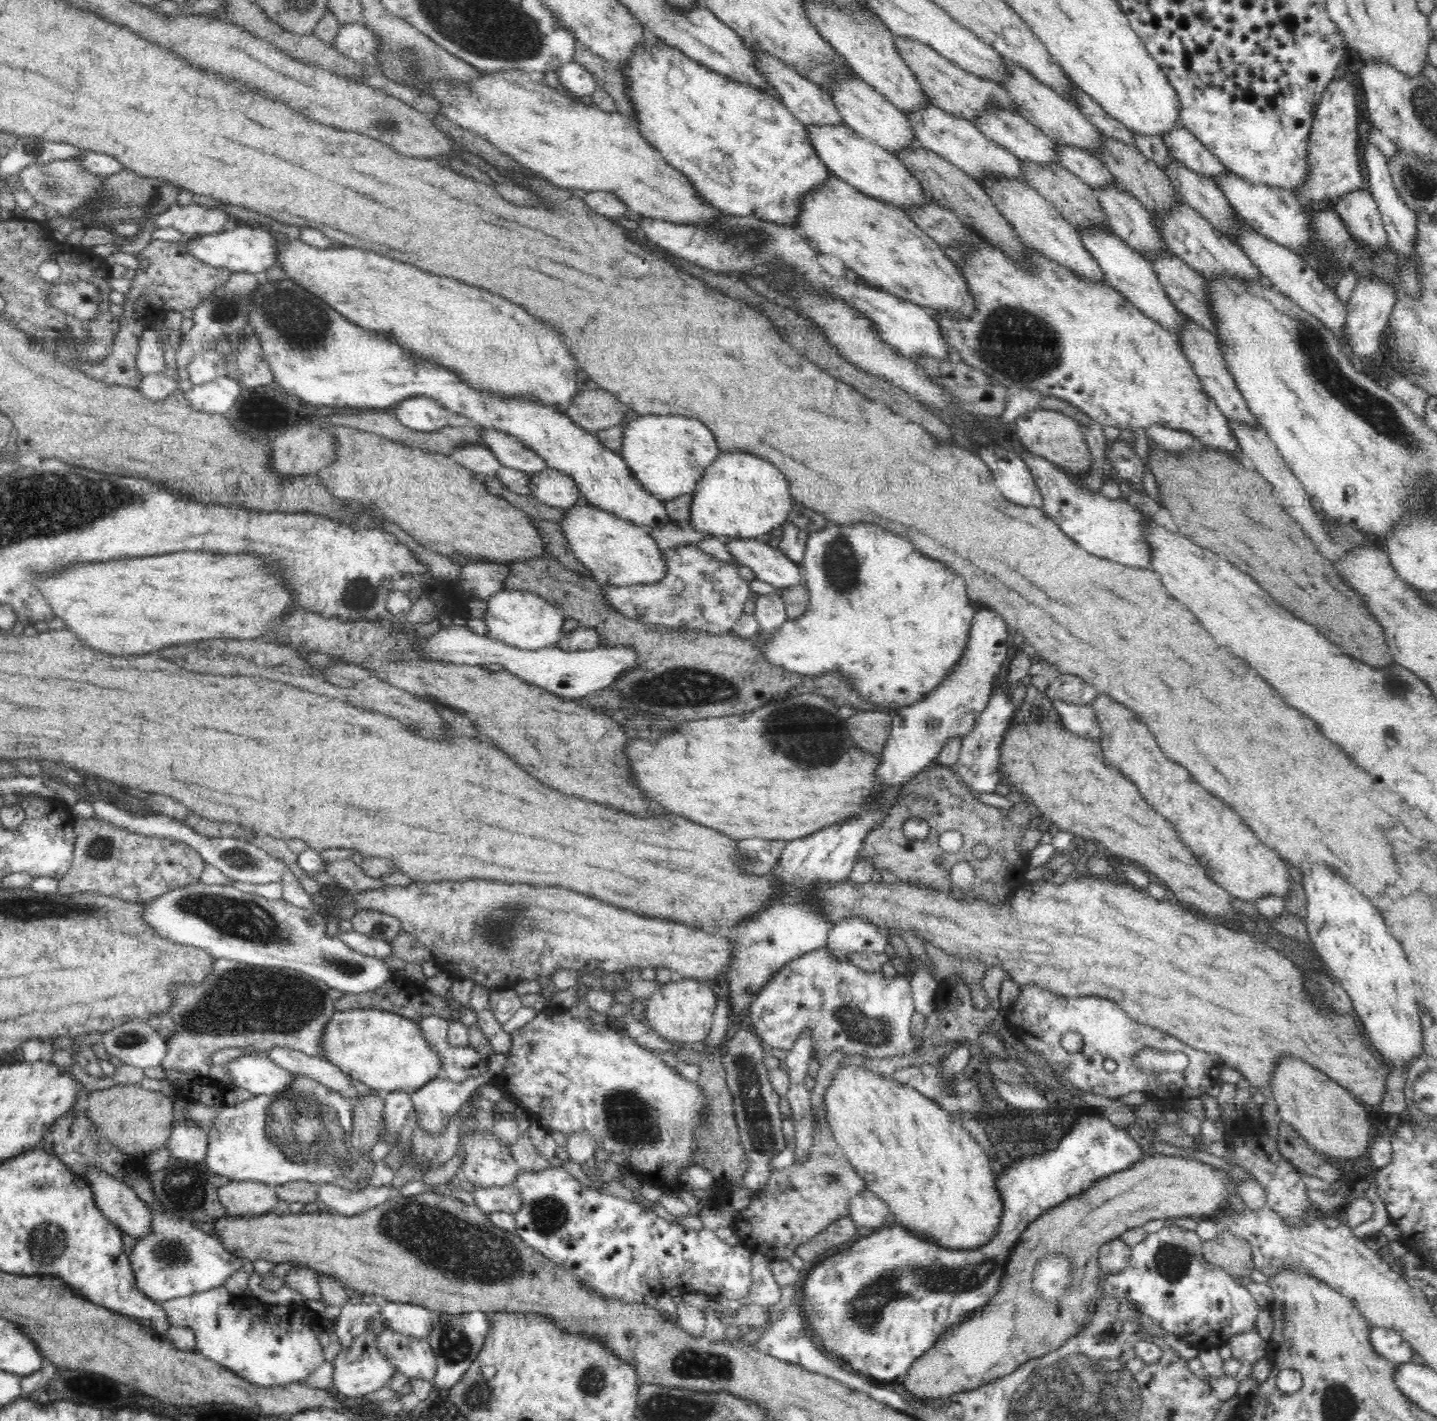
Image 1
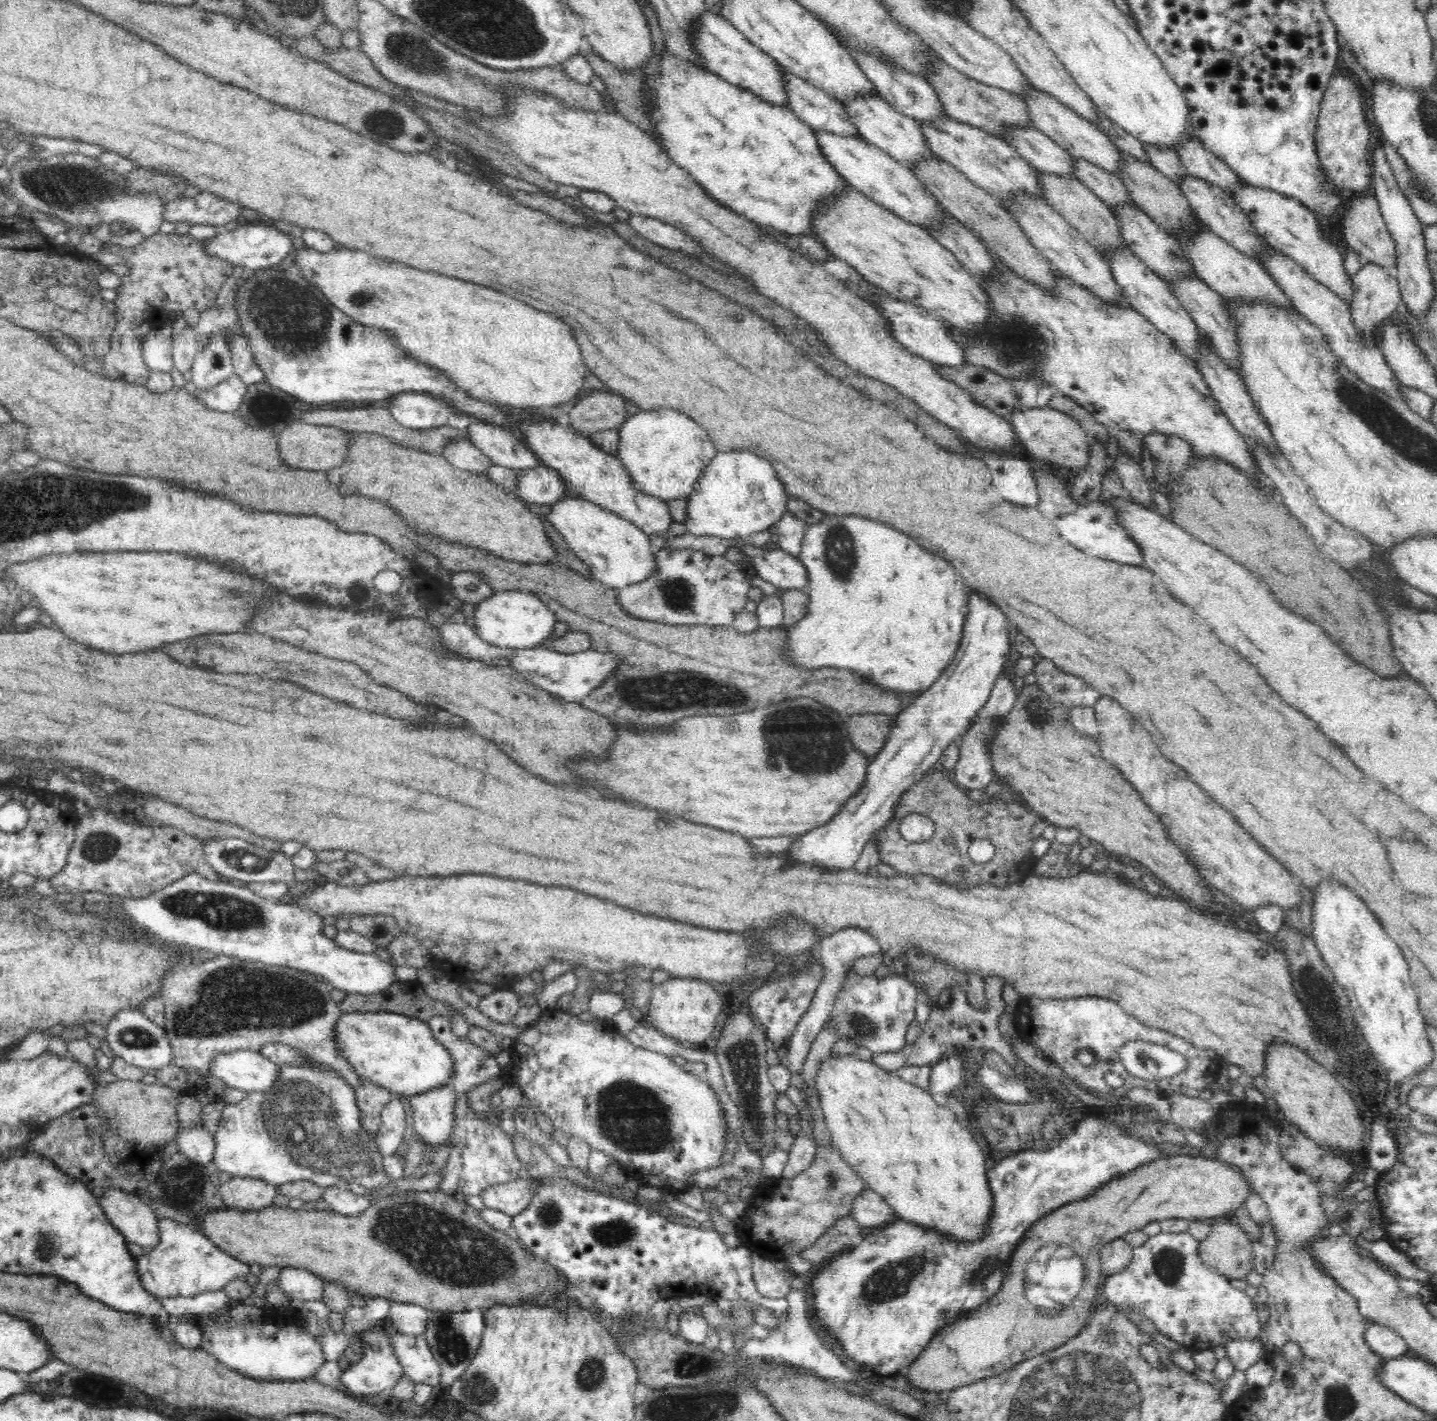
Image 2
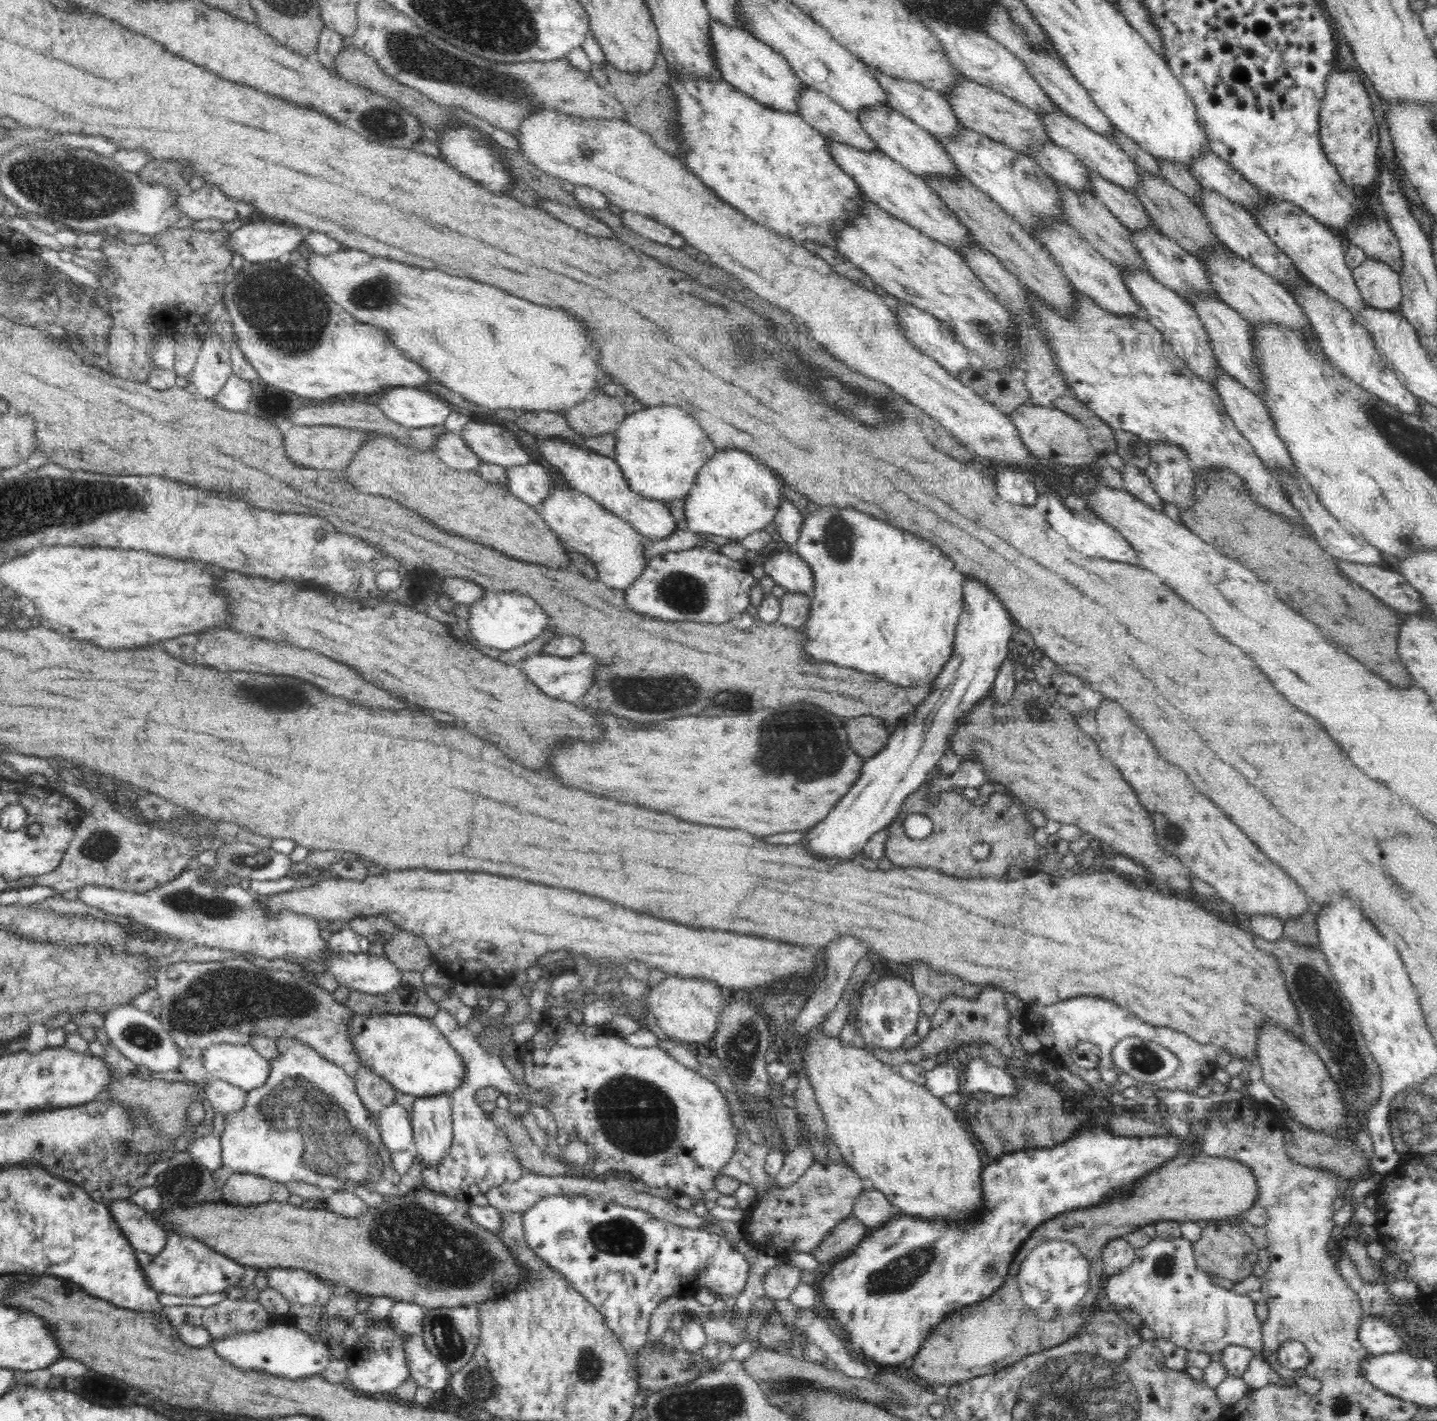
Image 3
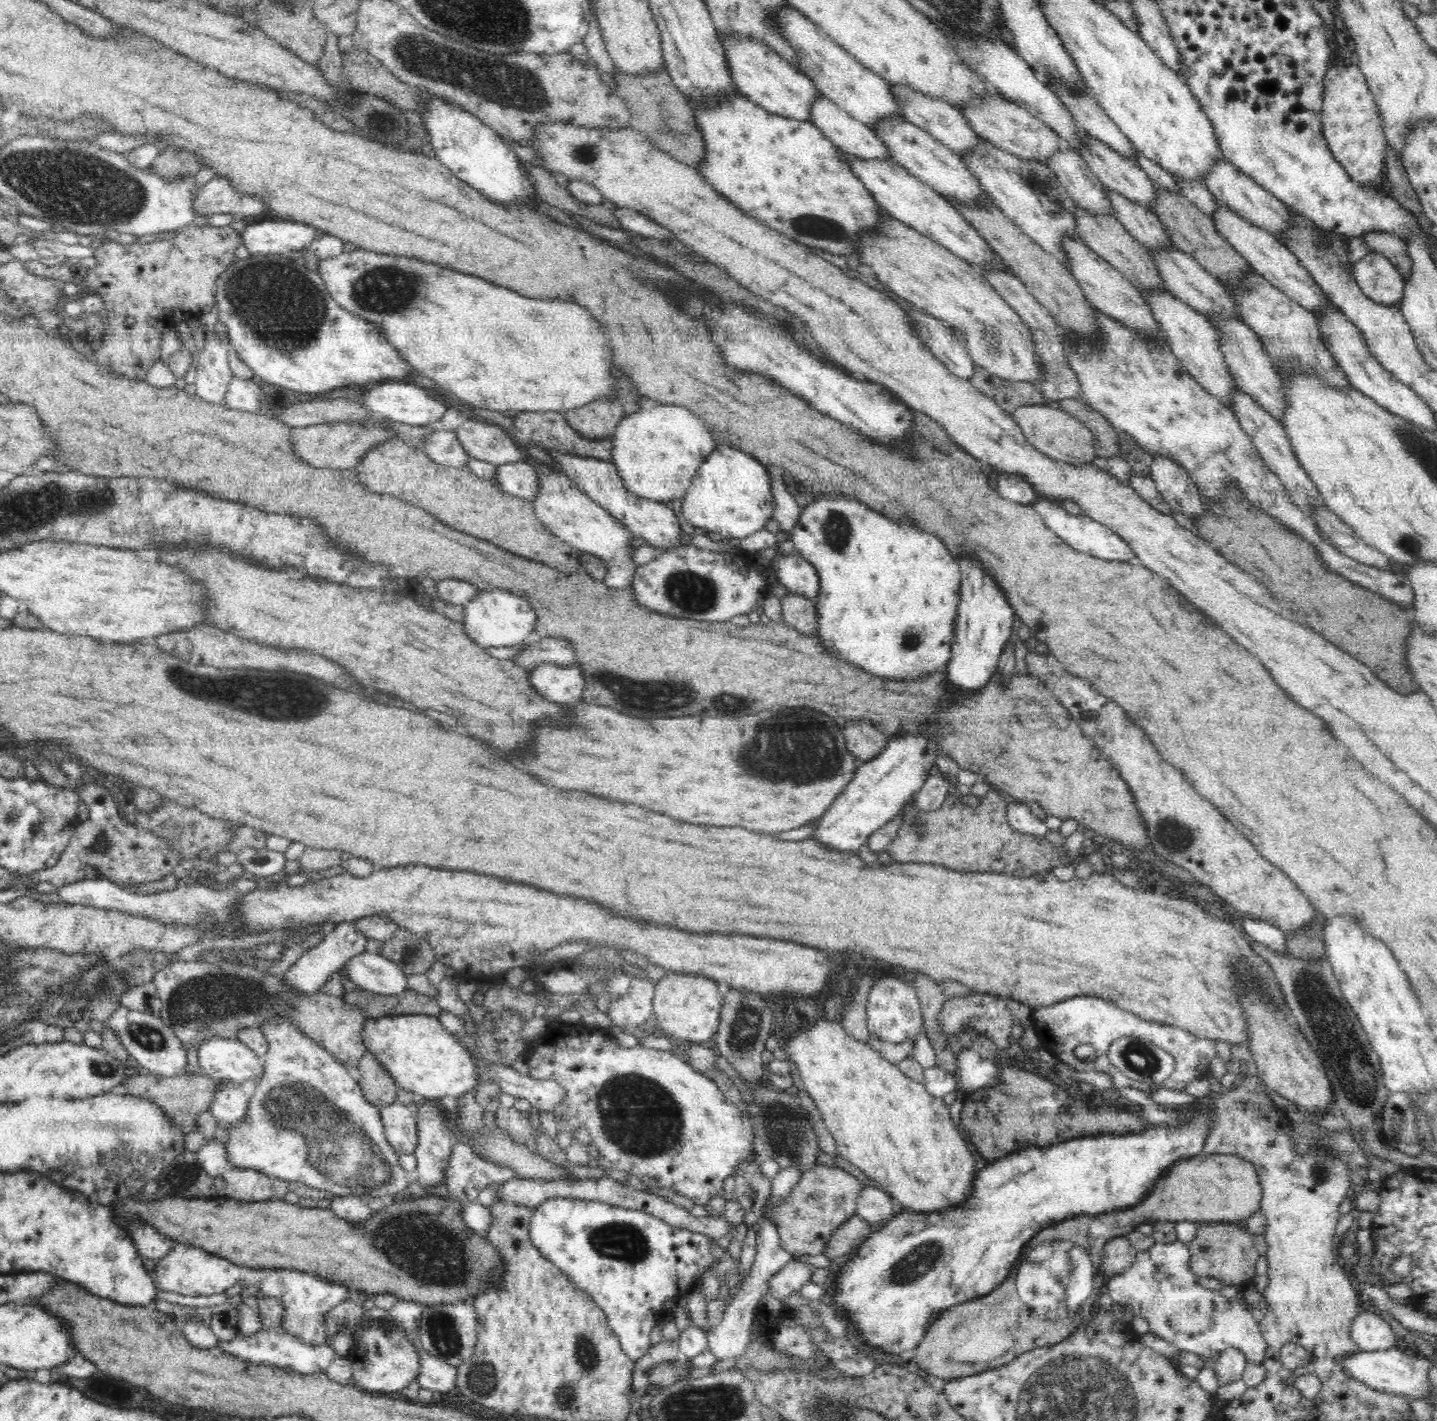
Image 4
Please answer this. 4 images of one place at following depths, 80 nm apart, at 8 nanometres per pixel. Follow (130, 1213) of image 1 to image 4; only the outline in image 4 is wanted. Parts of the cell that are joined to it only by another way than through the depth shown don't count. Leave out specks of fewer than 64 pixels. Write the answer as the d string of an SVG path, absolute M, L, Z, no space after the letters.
M135 1220L126 1222L124 1226L128 1226L128 1224L132 1224L132 1228L126 1230L126 1232L134 1240L136 1250L141 1257L157 1262L174 1248L174 1242L170 1238L162 1236L152 1226L144 1226L142 1222L135 1222Z

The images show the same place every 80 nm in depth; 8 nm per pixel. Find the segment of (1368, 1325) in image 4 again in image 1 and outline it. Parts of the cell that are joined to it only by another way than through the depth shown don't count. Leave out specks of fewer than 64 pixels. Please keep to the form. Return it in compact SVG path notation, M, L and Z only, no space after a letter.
M1371 1327L1369 1339L1378 1354L1399 1364L1416 1360L1415 1350L1400 1332L1384 1327Z

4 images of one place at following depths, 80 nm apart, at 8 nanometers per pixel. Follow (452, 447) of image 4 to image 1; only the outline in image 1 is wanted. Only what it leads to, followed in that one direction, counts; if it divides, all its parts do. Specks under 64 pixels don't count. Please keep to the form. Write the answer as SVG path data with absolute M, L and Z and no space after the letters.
M464 445L455 448L448 456L478 475L493 477L503 464L491 453L491 450L482 445Z

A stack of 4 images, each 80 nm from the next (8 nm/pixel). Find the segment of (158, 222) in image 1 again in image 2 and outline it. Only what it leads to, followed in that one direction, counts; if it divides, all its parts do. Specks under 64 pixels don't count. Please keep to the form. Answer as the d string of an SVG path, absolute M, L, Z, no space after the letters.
M199 192L195 198L179 196L168 202L165 221L181 230L201 224L222 231L229 222L242 218L242 210L241 205L227 202L214 193Z

